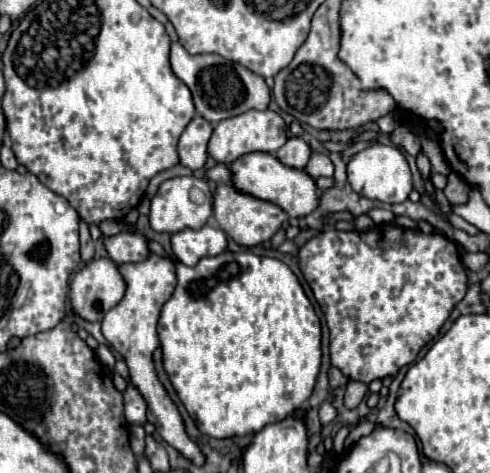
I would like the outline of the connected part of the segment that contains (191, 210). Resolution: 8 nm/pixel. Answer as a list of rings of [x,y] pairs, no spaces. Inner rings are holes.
[[[174,177],[160,185],[152,199],[150,225],[158,233],[178,233],[182,229],[200,229],[212,217],[212,193],[204,179],[198,177]]]

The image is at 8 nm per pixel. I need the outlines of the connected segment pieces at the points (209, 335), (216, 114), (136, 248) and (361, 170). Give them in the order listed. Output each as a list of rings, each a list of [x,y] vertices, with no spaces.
[[[224,251],[216,257],[204,257],[194,267],[176,263],[176,271],[178,271],[178,285],[176,285],[176,291],[172,293],[172,297],[162,305],[160,319],[158,319],[158,335],[160,335],[162,355],[164,355],[164,369],[170,375],[170,381],[172,381],[180,401],[184,403],[186,411],[196,421],[200,433],[214,437],[214,439],[226,439],[226,437],[236,437],[236,435],[258,433],[262,427],[290,417],[312,395],[318,373],[320,373],[320,363],[322,363],[320,319],[314,313],[314,307],[312,307],[310,299],[306,297],[302,285],[298,283],[296,275],[292,273],[292,269],[274,257],[258,257],[250,251],[240,251],[240,253]]]
[[[173,42],[170,48],[170,65],[174,75],[182,79],[192,91],[196,113],[208,119],[212,125],[250,109],[262,111],[270,103],[270,89],[260,75],[220,55],[188,55],[179,42]]]
[[[118,233],[104,237],[104,249],[114,263],[136,263],[148,255],[146,237],[140,233]]]
[[[376,145],[356,153],[348,163],[348,181],[356,193],[384,203],[402,203],[412,191],[412,175],[402,151],[394,145]]]

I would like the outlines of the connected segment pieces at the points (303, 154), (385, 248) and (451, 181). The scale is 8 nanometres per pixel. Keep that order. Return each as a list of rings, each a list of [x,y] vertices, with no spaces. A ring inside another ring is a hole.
[[[292,137],[286,141],[286,145],[282,145],[276,153],[276,157],[288,165],[288,167],[294,167],[294,169],[304,169],[308,165],[308,159],[310,159],[312,151],[310,151],[310,145],[300,139],[300,137]]]
[[[382,223],[382,225],[376,225],[372,231],[336,231],[336,229],[324,229],[320,231],[316,237],[312,237],[306,245],[300,247],[300,269],[308,281],[308,285],[312,287],[314,291],[314,297],[316,301],[320,303],[322,311],[324,311],[324,317],[326,317],[326,323],[328,323],[328,329],[330,329],[330,359],[332,359],[332,365],[338,367],[342,371],[342,375],[350,381],[360,381],[360,383],[370,383],[374,379],[384,379],[386,375],[394,375],[400,371],[400,367],[404,365],[410,365],[416,355],[420,353],[420,349],[432,341],[442,323],[448,319],[450,311],[454,309],[454,305],[464,297],[466,289],[468,289],[468,277],[466,277],[466,269],[460,261],[460,255],[458,255],[458,247],[456,243],[448,241],[444,235],[440,233],[432,233],[432,235],[424,235],[420,231],[408,231],[400,225],[390,225],[390,223]]]
[[[458,173],[448,175],[448,185],[444,189],[444,195],[450,201],[450,205],[466,203],[468,201],[468,191],[470,191],[470,185]]]

